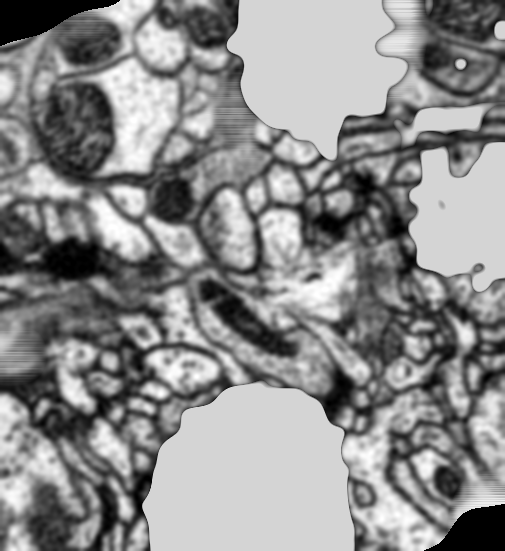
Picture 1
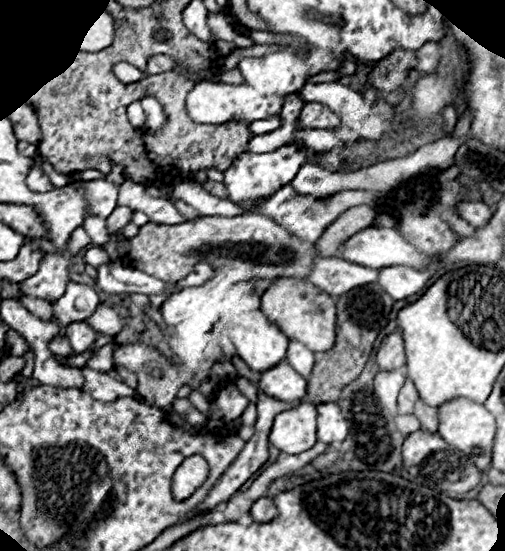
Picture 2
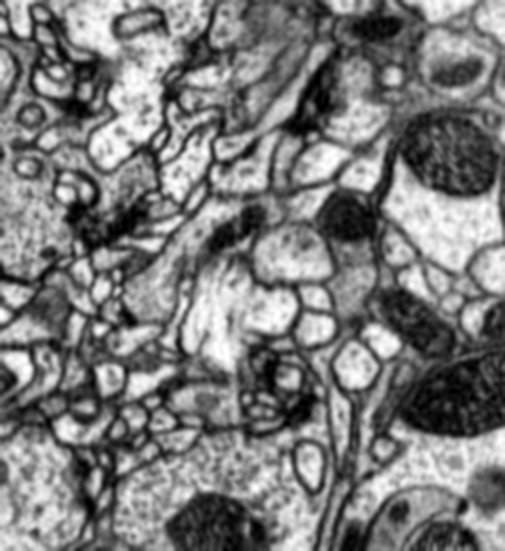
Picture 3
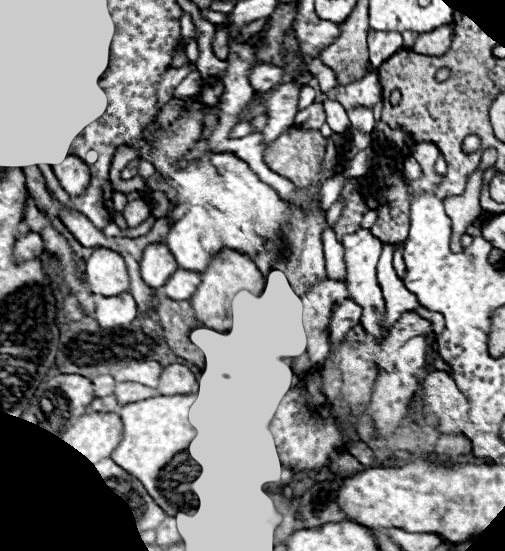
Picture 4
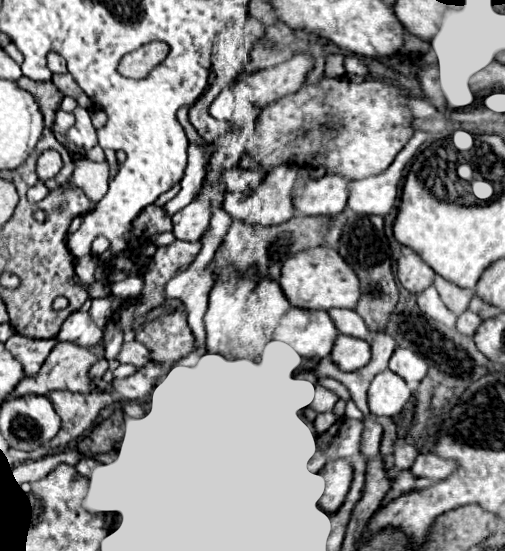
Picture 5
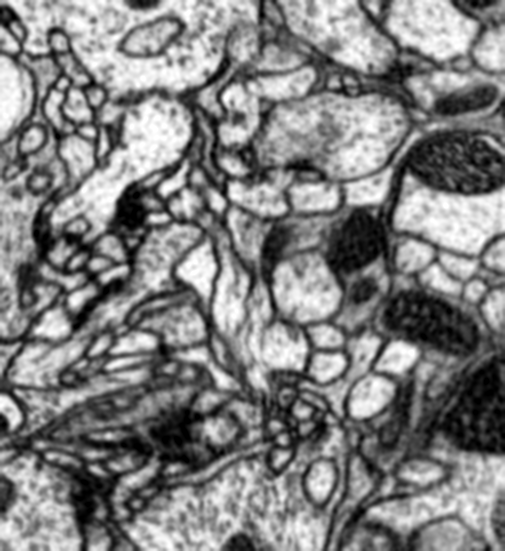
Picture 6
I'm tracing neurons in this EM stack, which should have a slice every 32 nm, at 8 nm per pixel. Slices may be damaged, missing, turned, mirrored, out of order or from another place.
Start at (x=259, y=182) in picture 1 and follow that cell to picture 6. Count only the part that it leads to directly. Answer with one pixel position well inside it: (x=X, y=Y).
(x=321, y=336)

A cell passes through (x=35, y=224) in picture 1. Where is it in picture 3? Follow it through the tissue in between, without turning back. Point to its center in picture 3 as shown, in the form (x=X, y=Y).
(x=391, y=76)

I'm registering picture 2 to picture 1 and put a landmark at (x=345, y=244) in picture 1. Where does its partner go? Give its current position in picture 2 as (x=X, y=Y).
(x=201, y=373)

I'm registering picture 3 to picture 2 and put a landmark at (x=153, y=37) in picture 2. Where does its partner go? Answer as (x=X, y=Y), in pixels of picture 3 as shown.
(x=27, y=122)

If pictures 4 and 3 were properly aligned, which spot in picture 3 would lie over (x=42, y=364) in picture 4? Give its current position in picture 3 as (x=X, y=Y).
(x=474, y=359)

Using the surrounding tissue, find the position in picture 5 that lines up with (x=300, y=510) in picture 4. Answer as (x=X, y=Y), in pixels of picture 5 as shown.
(x=430, y=67)

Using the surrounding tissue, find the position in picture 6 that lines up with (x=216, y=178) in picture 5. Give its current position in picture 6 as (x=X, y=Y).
(x=218, y=163)

